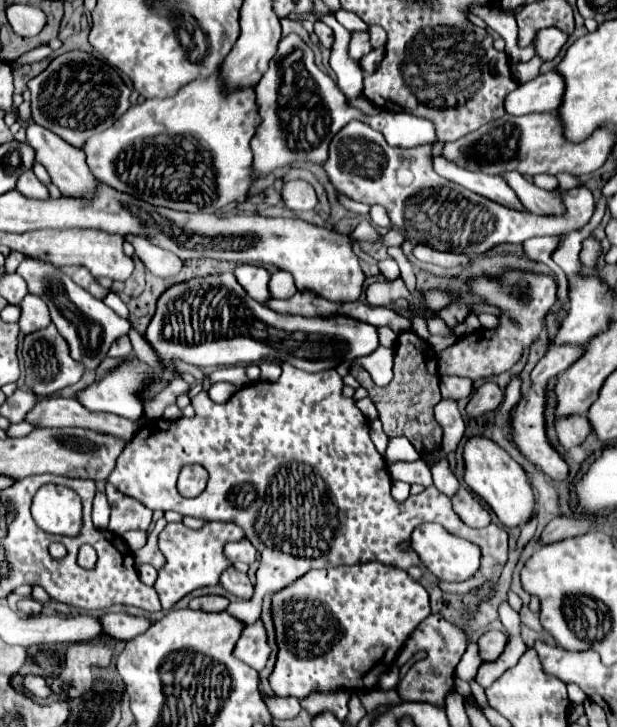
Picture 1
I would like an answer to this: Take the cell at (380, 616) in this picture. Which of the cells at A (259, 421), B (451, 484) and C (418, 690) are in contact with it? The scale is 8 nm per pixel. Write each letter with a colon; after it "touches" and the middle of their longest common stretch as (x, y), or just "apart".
A: touches (339, 566)
B: apart
C: touches (420, 622)

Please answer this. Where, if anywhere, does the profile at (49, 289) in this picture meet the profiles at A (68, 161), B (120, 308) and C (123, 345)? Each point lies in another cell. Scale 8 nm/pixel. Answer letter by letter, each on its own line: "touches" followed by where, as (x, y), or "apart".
A: apart
B: touches (113, 310)
C: touches (112, 342)

